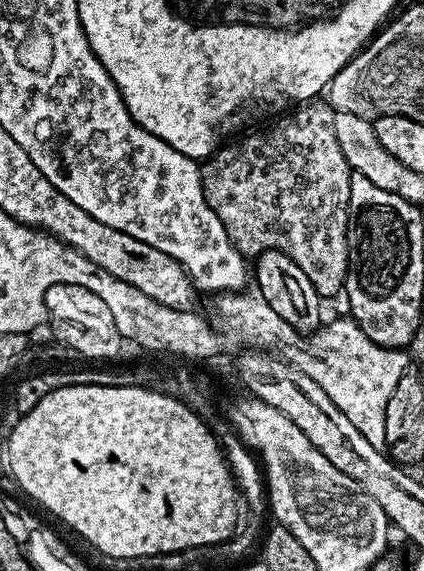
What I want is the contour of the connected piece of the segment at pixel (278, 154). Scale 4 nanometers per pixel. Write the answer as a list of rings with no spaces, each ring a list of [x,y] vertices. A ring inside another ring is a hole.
[[[314,99],[279,116],[267,133],[243,136],[235,145],[223,144],[201,166],[204,199],[224,223],[228,239],[243,257],[257,258],[266,249],[279,249],[312,279],[312,287],[324,299],[330,299],[346,288],[348,259],[348,219],[350,218],[350,164],[340,151],[334,126],[335,111],[325,100]]]

